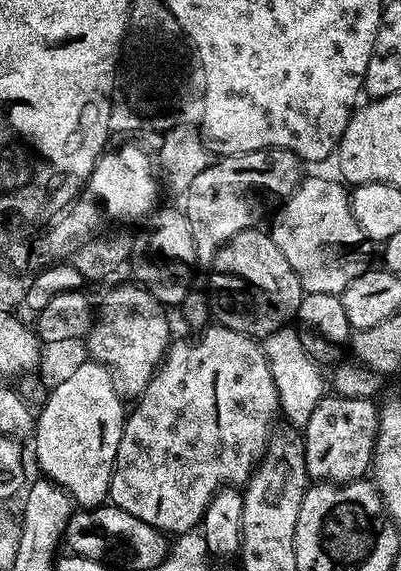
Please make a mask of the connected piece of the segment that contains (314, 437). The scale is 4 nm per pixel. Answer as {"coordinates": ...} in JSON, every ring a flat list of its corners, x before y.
{"coordinates":[[325,396,321,399,303,429,308,477,317,482,338,484,364,479,370,473,373,464,378,409,378,403,369,396]]}

